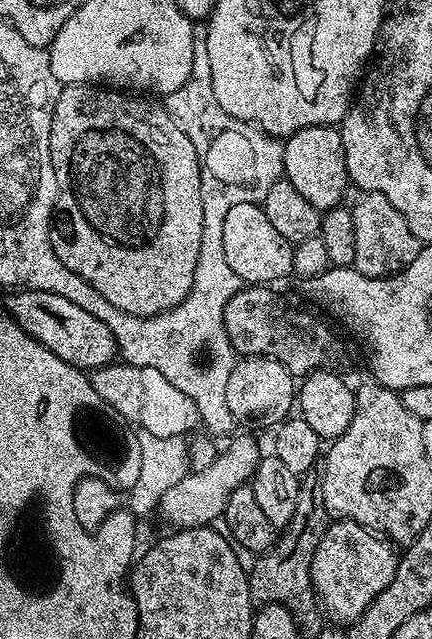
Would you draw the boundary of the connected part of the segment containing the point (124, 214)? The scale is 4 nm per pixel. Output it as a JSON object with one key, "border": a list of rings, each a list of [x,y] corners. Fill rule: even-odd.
{"border":[[[67,84],[60,89],[59,99],[51,121],[49,136],[49,152],[53,172],[57,176],[57,196],[55,197],[55,213],[51,224],[51,247],[69,272],[81,276],[91,285],[113,308],[121,308],[121,312],[148,318],[154,314],[163,314],[172,310],[177,304],[189,296],[195,279],[197,260],[201,252],[201,232],[203,231],[203,205],[201,204],[201,172],[199,171],[200,151],[192,135],[187,134],[175,117],[159,106],[155,100],[143,96],[132,96],[115,88],[100,88],[95,84]]]}

